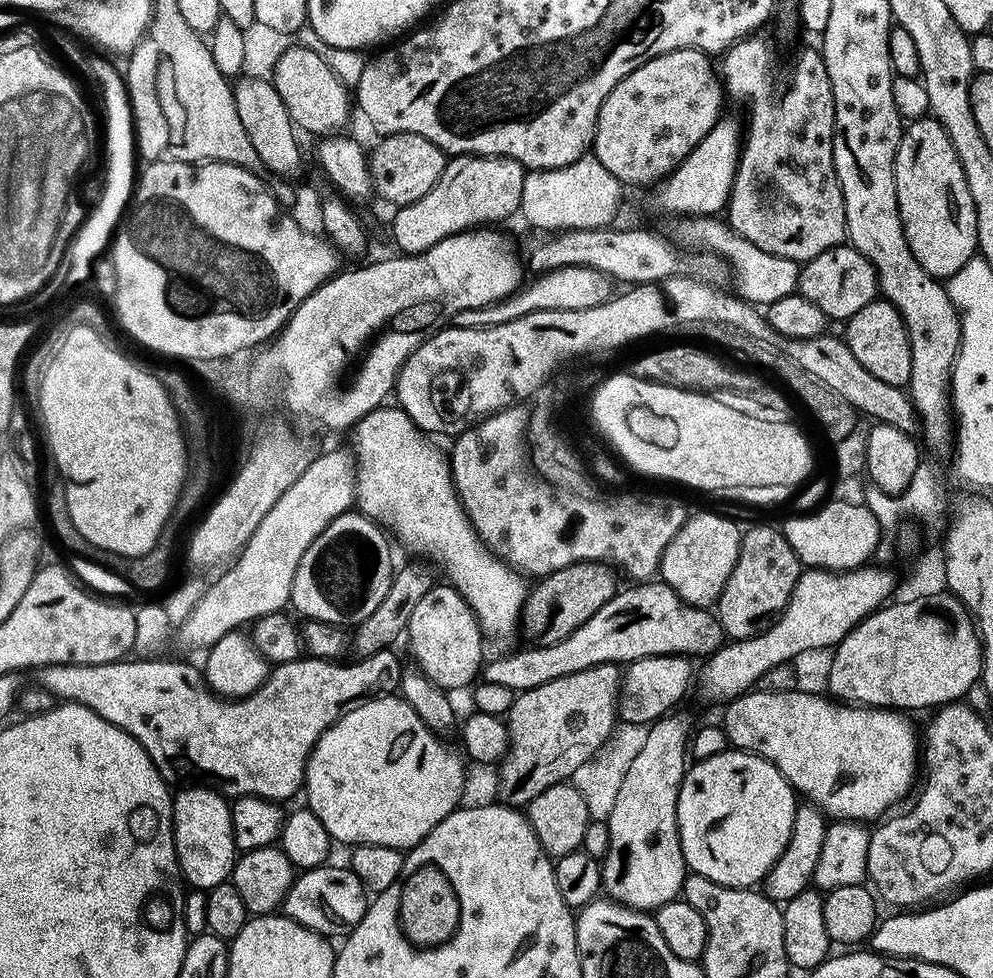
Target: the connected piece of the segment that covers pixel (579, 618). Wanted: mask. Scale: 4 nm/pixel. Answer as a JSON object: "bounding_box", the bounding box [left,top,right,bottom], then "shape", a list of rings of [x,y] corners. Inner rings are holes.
{"bounding_box":[522,560,618,645],"shape":[[[587,560],[557,568],[549,576],[539,577],[531,585],[528,597],[524,599],[522,613],[522,632],[529,636],[529,641],[537,645],[553,644],[578,630],[586,618],[594,618],[610,598],[618,591],[616,576],[611,567],[603,562]]]}

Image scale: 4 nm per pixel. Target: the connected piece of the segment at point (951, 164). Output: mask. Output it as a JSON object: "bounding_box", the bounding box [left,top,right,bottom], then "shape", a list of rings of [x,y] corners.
{"bounding_box":[895,116,977,280],"shape":[[[923,116],[905,127],[895,154],[895,190],[898,194],[903,230],[911,253],[932,277],[947,280],[977,253],[977,214],[961,160],[939,120]]]}

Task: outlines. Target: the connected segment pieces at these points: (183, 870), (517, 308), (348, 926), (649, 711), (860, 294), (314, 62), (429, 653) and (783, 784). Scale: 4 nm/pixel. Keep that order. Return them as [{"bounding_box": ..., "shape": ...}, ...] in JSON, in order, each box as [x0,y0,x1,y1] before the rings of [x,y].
[{"bounding_box":[172,786,238,890],"shape":[[[184,786],[172,798],[172,837],[176,840],[176,860],[180,863],[180,875],[193,889],[207,890],[225,883],[231,877],[236,864],[238,849],[232,829],[232,810],[229,801],[215,788]]]},{"bounding_box":[452,265,614,329],"shape":[[[580,265],[574,267],[556,268],[554,271],[537,275],[528,286],[523,285],[517,292],[500,300],[496,304],[482,308],[462,310],[452,318],[457,328],[476,329],[488,328],[490,325],[505,324],[514,318],[534,313],[540,309],[586,309],[589,306],[604,304],[611,299],[614,287],[611,277],[596,268],[584,268]]]},{"bounding_box":[282,867,370,938],"shape":[[[351,867],[310,868],[301,871],[292,882],[292,888],[286,894],[282,905],[283,915],[294,922],[306,926],[315,932],[321,932],[329,938],[343,937],[358,926],[366,914],[370,896],[364,883],[354,874]]]},{"bounding_box":[618,656,694,726],"shape":[[[651,656],[634,660],[623,669],[620,682],[618,716],[628,724],[651,726],[662,716],[667,716],[672,708],[694,684],[693,661],[686,656]]]},{"bounding_box":[799,242,878,321],"shape":[[[845,242],[807,261],[800,271],[799,295],[805,296],[829,321],[848,321],[878,296],[874,266],[851,243]]]},{"bounding_box":[270,43,354,134],"shape":[[[303,43],[288,46],[277,65],[272,70],[270,83],[278,90],[278,98],[286,102],[286,110],[292,123],[301,133],[320,132],[319,134],[336,134],[354,112],[354,100],[350,88],[340,81],[340,76],[333,65],[324,61],[314,50]]]},{"bounding_box":[406,583,486,690],"shape":[[[437,583],[419,599],[410,616],[406,639],[408,638],[408,648],[416,659],[413,660],[415,667],[424,672],[430,682],[445,690],[467,689],[481,675],[486,660],[486,637],[472,613],[472,607],[465,602],[459,590],[444,584]]]},{"bounding_box":[678,750,798,888],"shape":[[[729,750],[722,754],[714,754],[705,760],[696,760],[685,771],[684,781],[678,794],[678,830],[680,831],[680,845],[684,855],[684,863],[695,875],[702,878],[710,878],[710,882],[718,882],[722,886],[731,888],[750,888],[759,885],[767,876],[768,871],[778,862],[778,858],[786,850],[786,842],[790,842],[790,834],[794,826],[794,818],[798,807],[798,796],[788,779],[776,769],[776,766],[761,756],[755,756],[753,752],[741,752]]]}]

